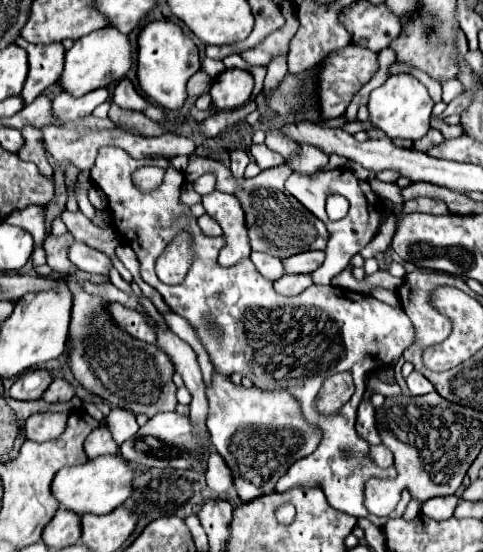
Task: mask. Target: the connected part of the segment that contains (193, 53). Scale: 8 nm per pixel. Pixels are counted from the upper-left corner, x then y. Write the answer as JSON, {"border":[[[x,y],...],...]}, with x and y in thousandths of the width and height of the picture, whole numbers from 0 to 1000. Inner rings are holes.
{"border":[[[348,36],[311,40],[286,62],[286,152],[315,185],[340,199],[373,199],[385,185],[385,149],[414,127],[410,87],[381,54]]]}

